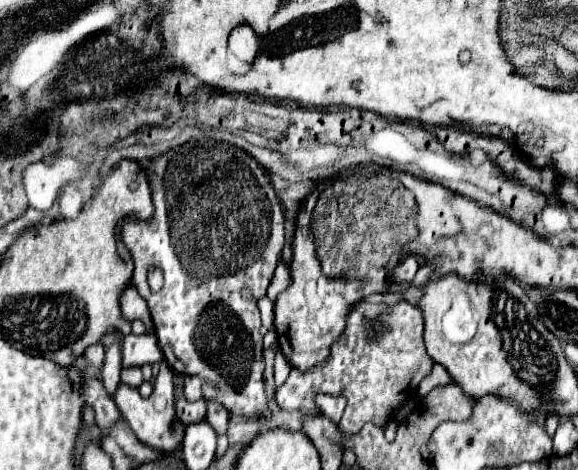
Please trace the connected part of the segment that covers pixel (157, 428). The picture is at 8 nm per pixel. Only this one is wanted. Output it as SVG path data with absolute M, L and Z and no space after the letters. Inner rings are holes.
M161 362L161 372L157 374L153 382L153 394L145 399L137 388L125 384L119 384L117 392L113 394L113 400L123 416L123 420L129 424L133 434L139 438L139 442L155 448L155 450L175 450L183 442L185 426L175 416L173 408L173 370L167 366L167 362Z

